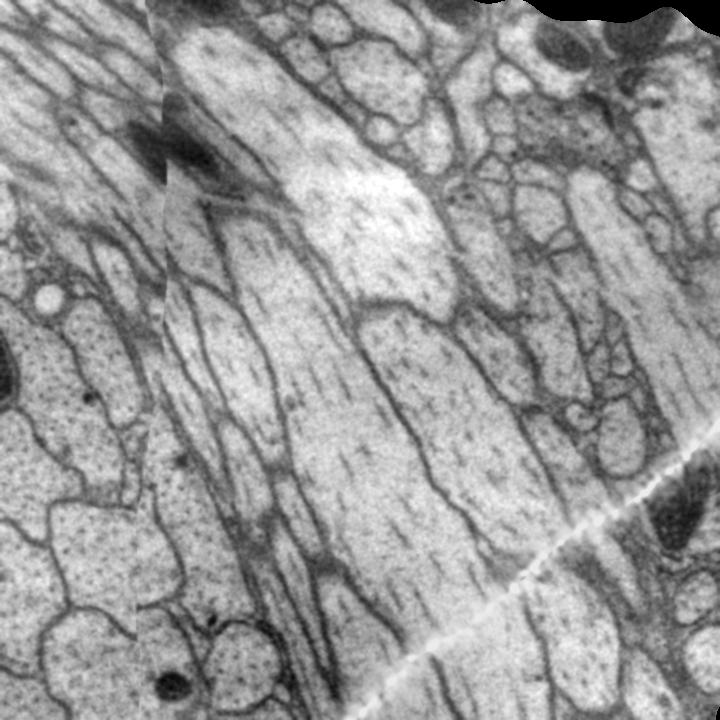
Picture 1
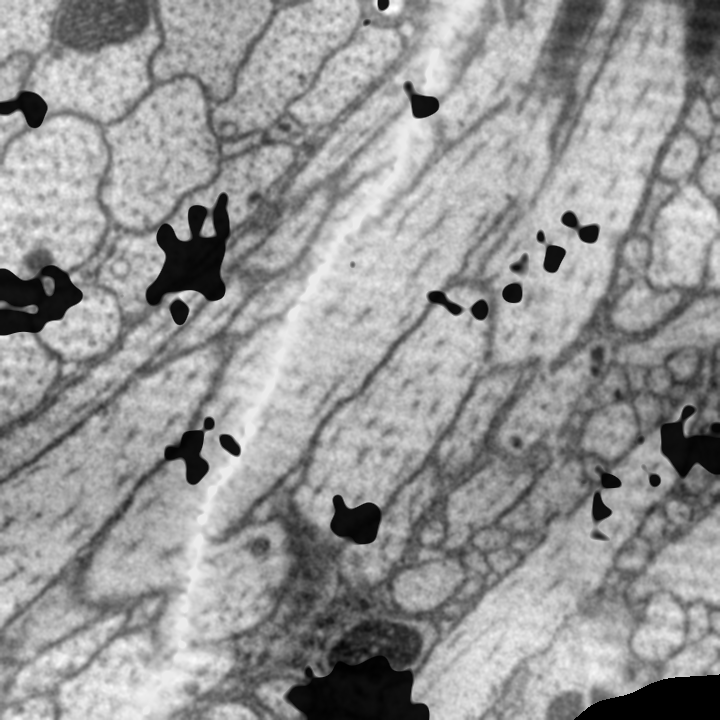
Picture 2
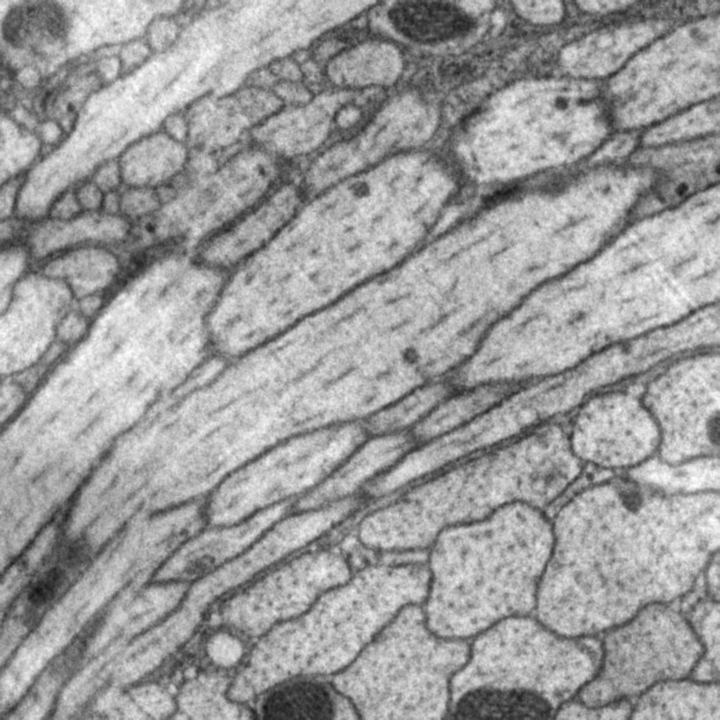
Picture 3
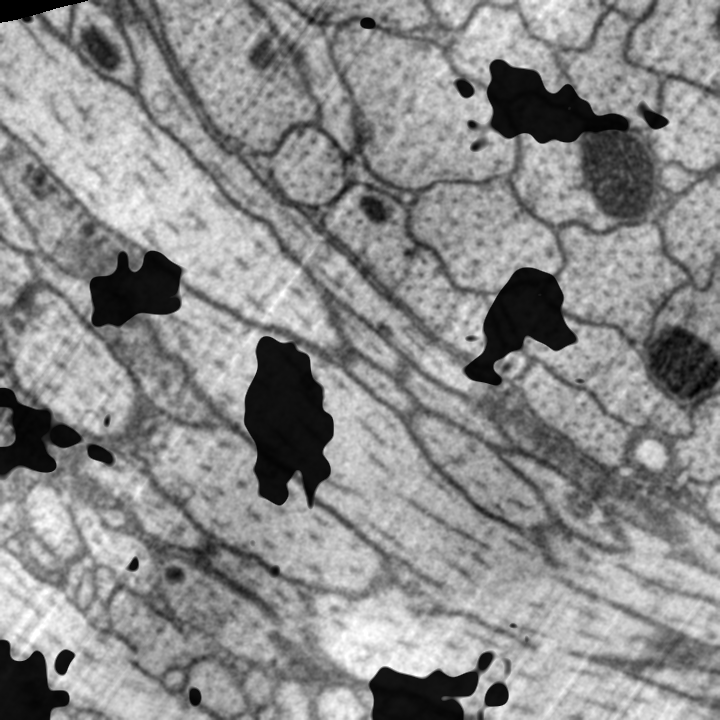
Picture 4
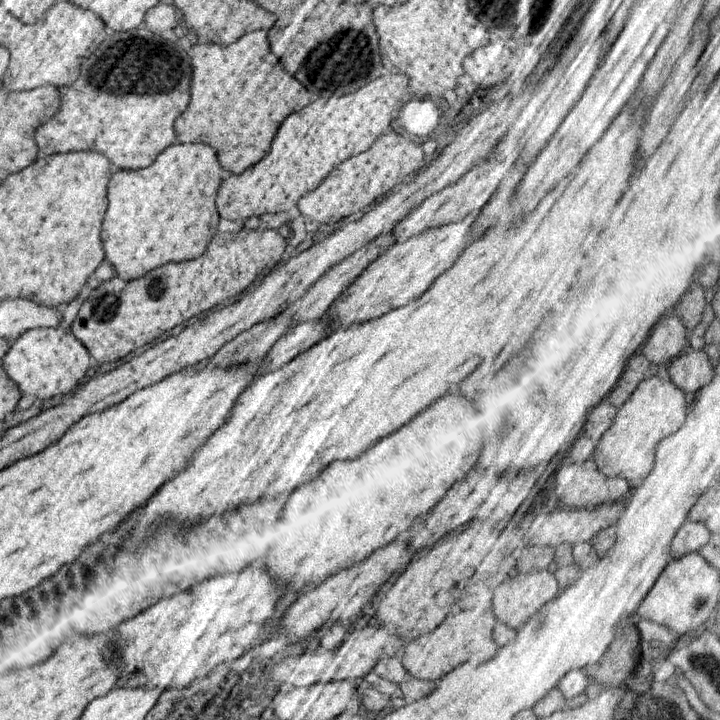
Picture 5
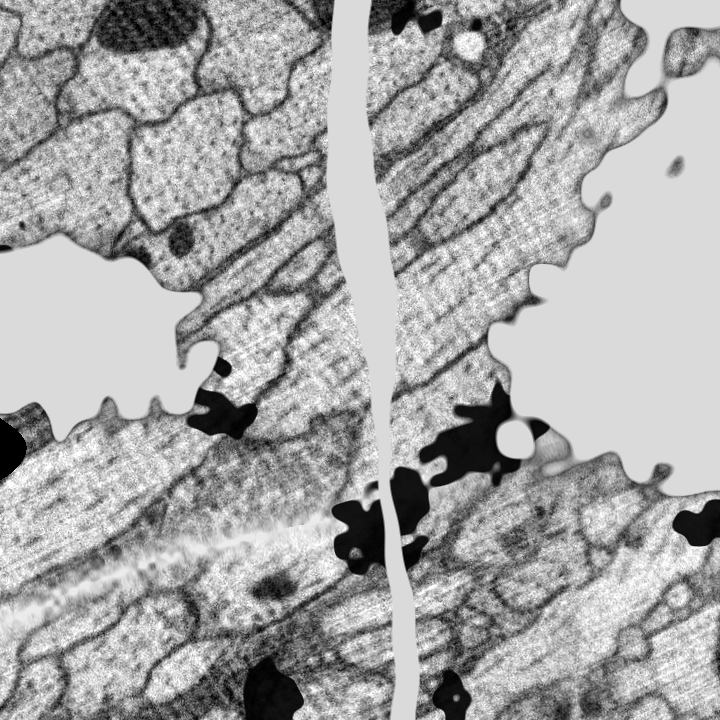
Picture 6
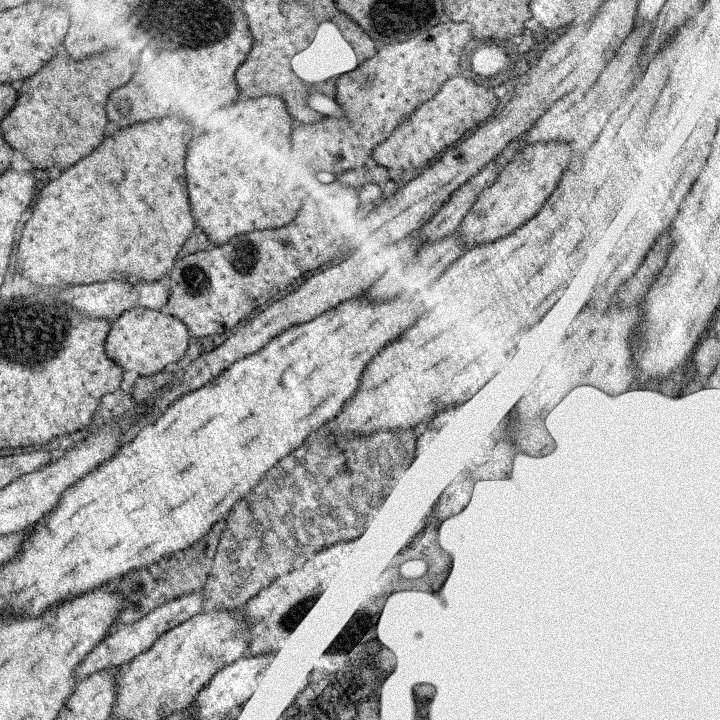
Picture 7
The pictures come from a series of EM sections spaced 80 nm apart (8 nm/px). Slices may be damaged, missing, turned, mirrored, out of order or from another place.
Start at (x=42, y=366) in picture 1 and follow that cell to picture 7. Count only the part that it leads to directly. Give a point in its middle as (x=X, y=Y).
(x=372, y=100)

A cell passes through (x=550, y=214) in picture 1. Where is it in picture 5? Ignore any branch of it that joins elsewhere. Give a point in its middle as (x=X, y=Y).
(x=516, y=601)

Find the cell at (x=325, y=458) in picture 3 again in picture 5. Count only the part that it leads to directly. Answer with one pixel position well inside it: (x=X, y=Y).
(x=407, y=270)

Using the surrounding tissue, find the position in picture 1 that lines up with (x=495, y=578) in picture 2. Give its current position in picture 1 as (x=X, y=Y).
(x=635, y=373)

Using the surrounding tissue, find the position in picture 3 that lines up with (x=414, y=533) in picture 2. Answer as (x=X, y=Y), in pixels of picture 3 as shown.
(x=364, y=117)

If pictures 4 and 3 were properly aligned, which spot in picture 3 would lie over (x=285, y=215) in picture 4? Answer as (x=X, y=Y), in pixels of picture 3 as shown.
(x=573, y=396)

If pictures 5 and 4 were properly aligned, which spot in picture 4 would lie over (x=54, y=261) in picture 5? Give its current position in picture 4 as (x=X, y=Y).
(x=412, y=149)

